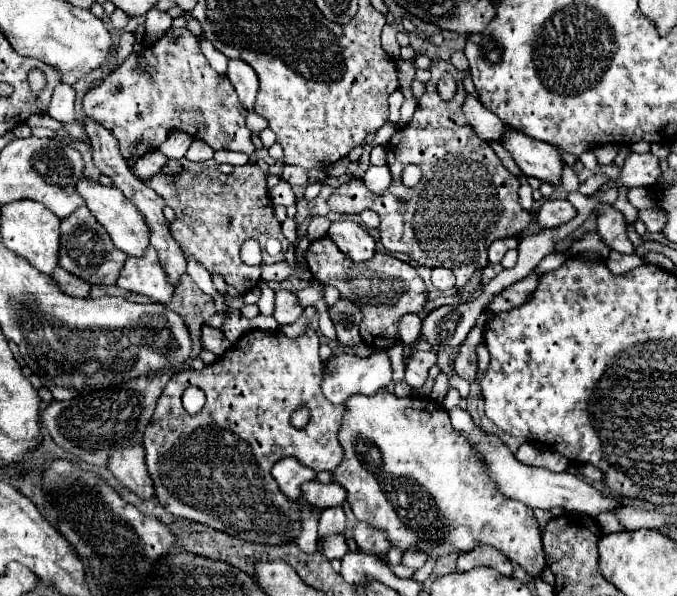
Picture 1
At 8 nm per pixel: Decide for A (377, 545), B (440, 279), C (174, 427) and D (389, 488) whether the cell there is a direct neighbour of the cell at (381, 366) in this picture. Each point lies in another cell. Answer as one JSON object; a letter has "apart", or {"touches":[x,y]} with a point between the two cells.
{"A":"apart","B":"apart","C":{"touches":[323,393]},"D":{"touches":[366,394]}}

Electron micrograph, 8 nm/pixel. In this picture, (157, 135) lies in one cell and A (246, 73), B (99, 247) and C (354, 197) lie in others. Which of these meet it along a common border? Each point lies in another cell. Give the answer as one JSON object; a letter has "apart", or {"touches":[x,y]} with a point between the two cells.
{"A":{"touches":[235,93]},"B":"apart","C":"apart"}

